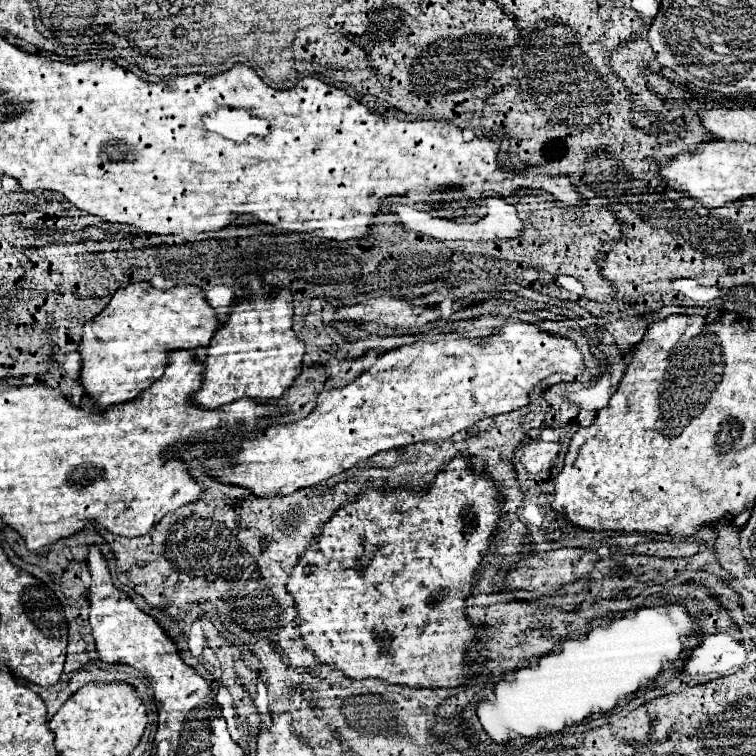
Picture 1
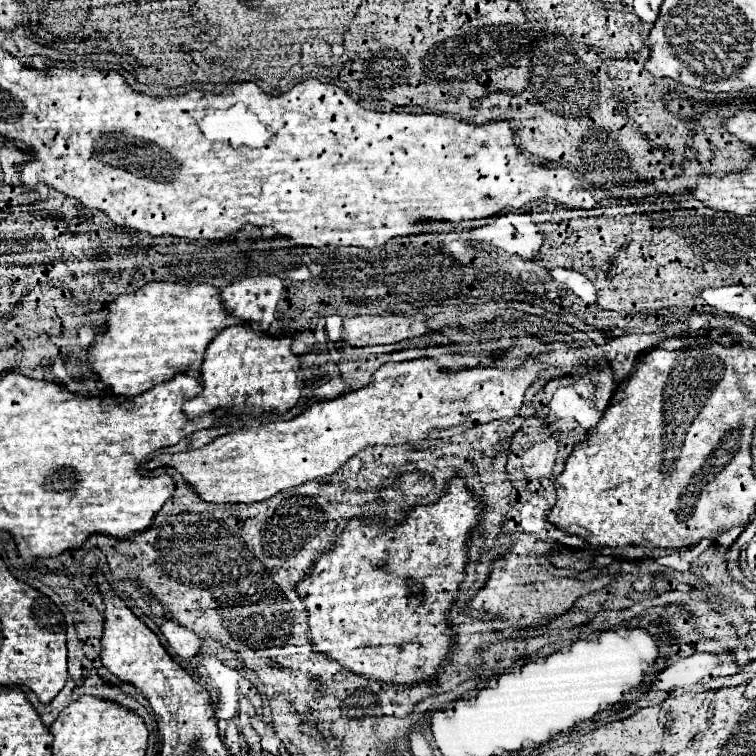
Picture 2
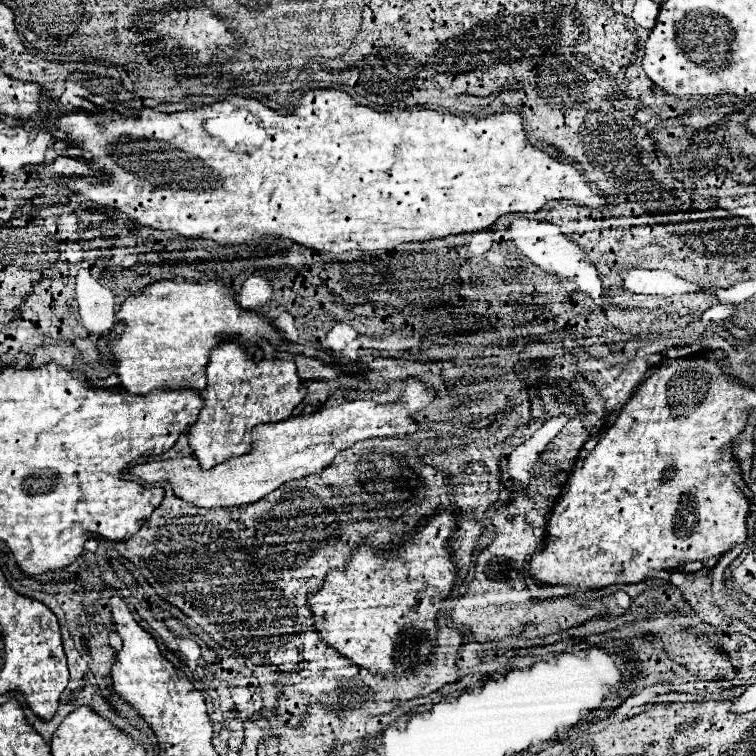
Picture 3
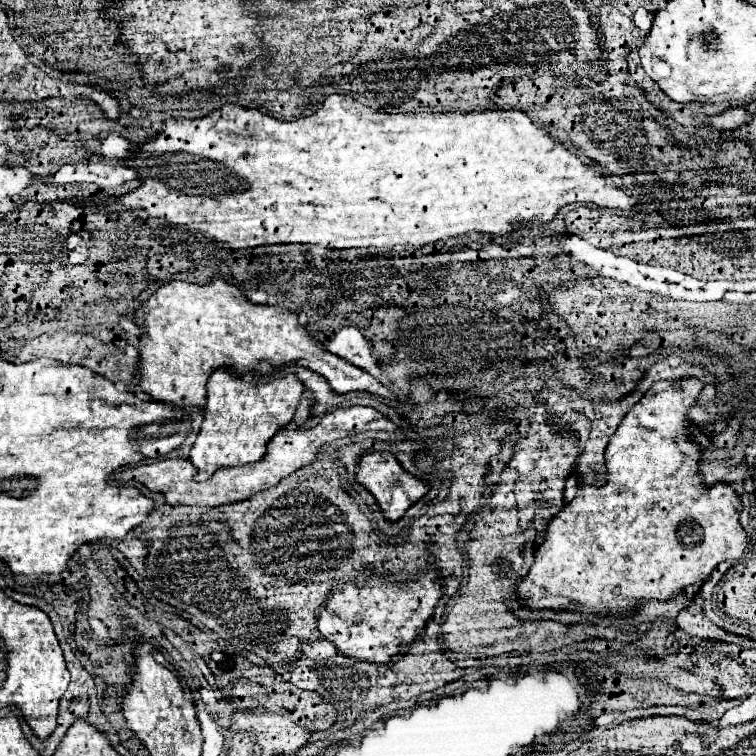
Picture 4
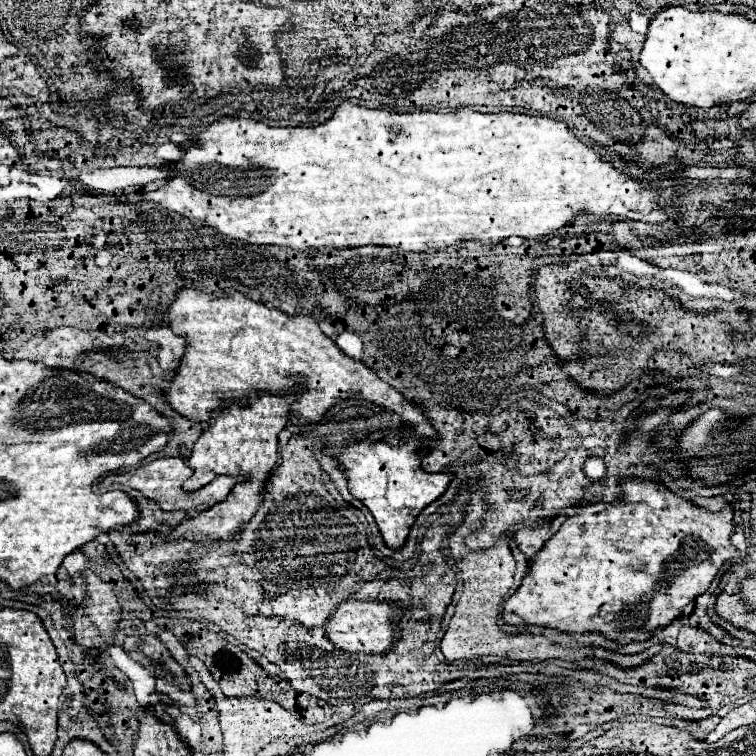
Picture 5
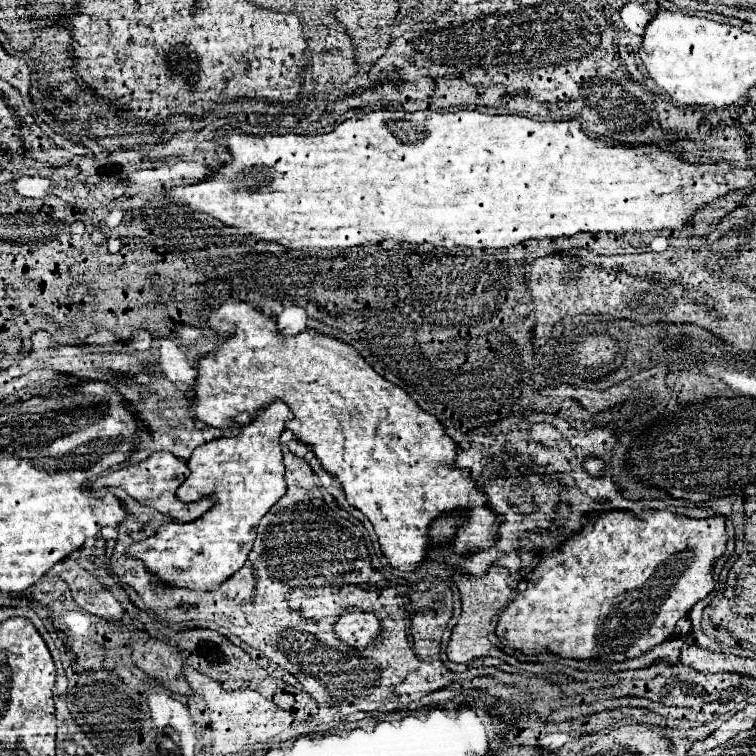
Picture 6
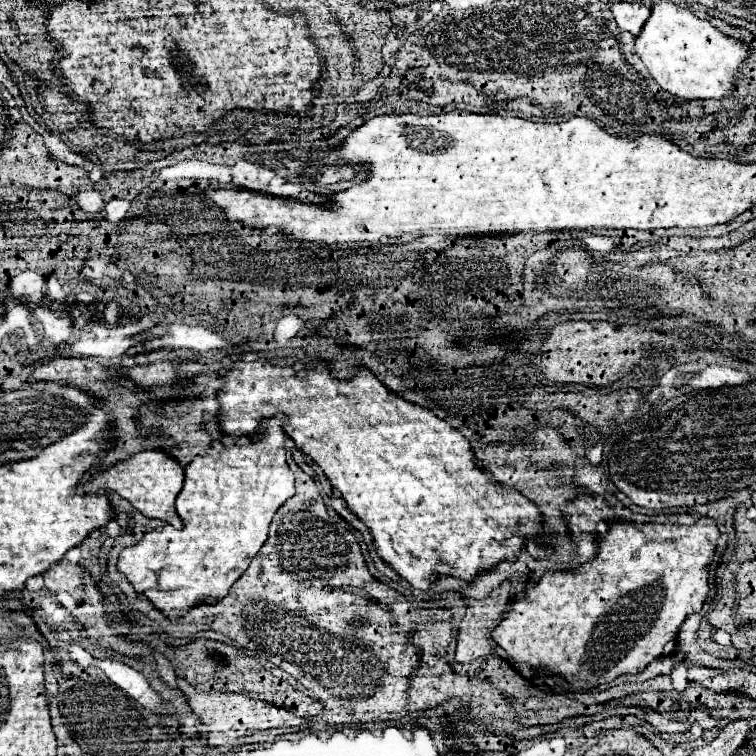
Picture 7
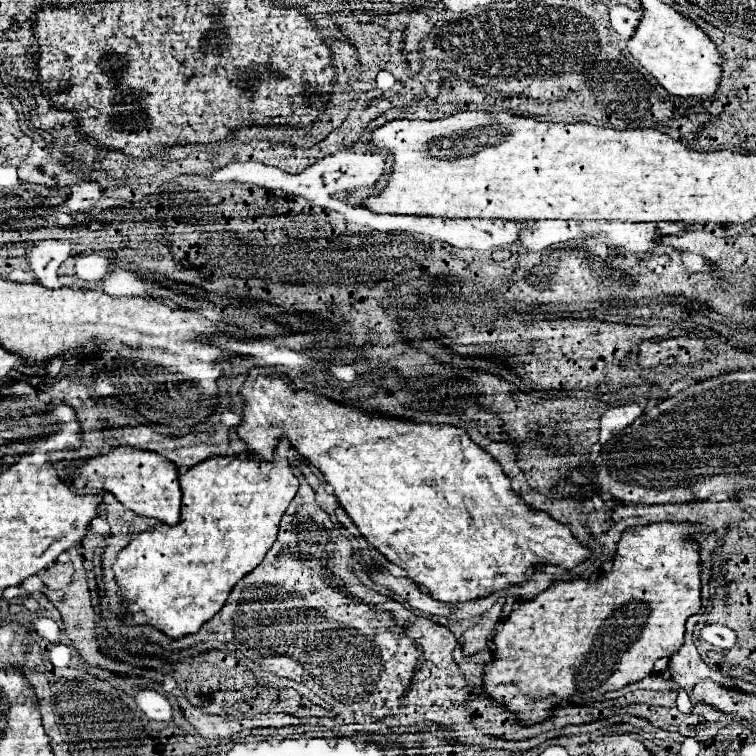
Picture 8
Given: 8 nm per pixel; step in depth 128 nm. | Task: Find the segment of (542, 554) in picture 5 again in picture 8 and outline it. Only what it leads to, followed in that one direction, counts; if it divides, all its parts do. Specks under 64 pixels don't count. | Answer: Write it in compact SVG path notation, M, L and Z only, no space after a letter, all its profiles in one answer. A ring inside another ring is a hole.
M658 522L658 524L650 524L650 526L636 526L636 528L628 528L622 534L622 540L618 542L618 550L616 550L616 558L614 558L614 566L608 574L604 574L602 578L598 578L594 584L590 584L588 580L572 580L572 582L554 582L546 592L542 592L540 596L536 596L536 600L524 602L518 606L518 610L514 610L510 614L510 618L502 624L502 630L496 632L494 636L494 654L492 654L492 664L488 664L484 668L484 684L482 684L482 694L486 698L490 698L492 702L504 706L508 712L516 714L518 726L534 726L540 724L548 718L552 718L552 710L556 706L566 706L570 702L572 696L584 696L584 692L588 692L588 700L596 700L598 696L606 694L606 692L614 692L620 690L632 682L642 680L644 676L652 674L652 666L656 660L660 658L670 658L674 652L680 650L680 646L684 644L684 622L688 620L688 616L698 614L700 612L700 556L698 556L698 546L696 542L688 540L690 534L700 532L702 526L700 524L672 524L672 522ZM544 698L552 698L550 706L530 706L530 700L544 700Z

